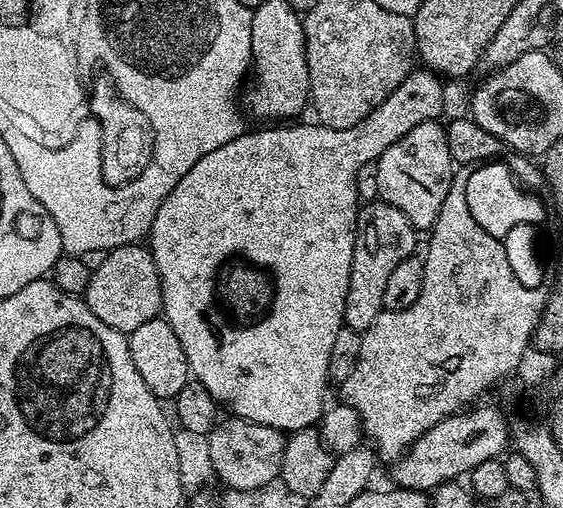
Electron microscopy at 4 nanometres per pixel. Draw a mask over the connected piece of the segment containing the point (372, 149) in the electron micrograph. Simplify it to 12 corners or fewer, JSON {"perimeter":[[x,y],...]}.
{"perimeter":[[440,118],[248,130],[161,201],[187,370],[284,433],[325,410],[358,177]]}

